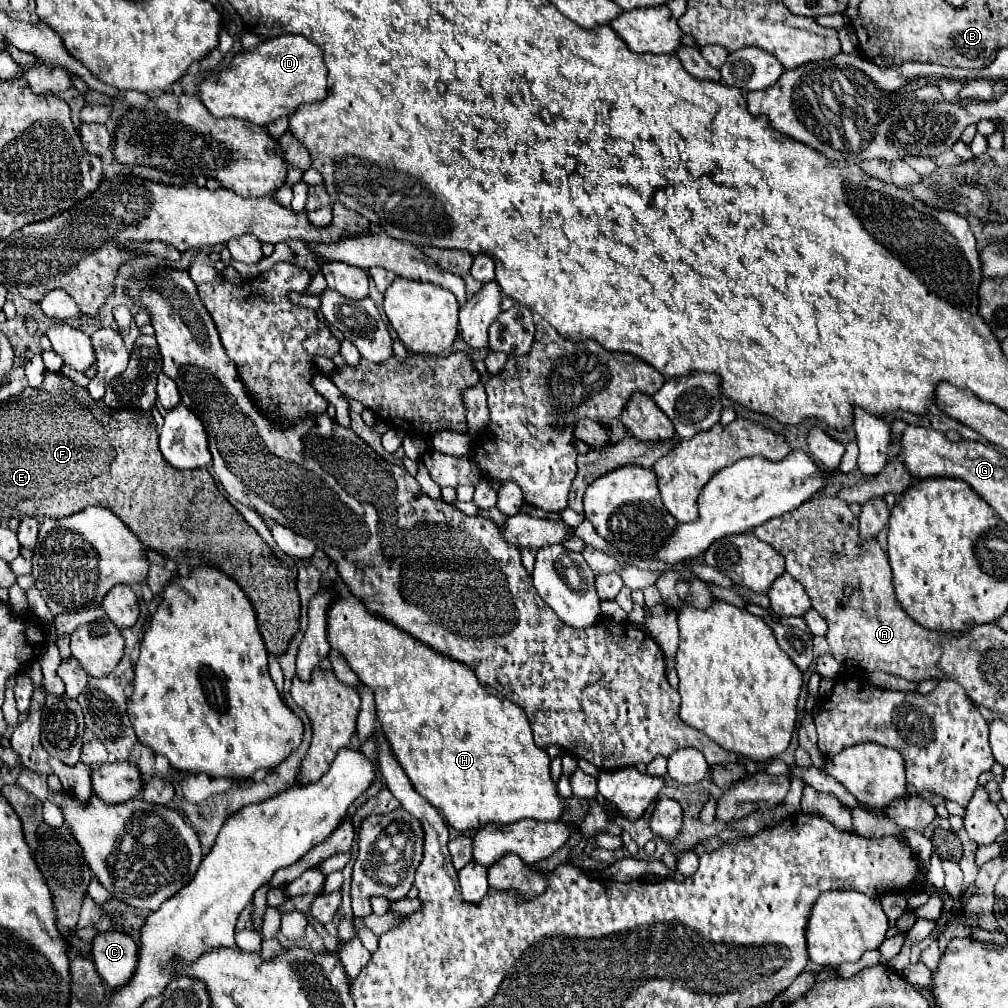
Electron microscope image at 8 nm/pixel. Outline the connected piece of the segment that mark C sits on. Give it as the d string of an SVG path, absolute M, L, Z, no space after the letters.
M100 932L92 940L92 958L96 970L100 978L112 988L118 988L130 980L136 968L136 956L138 946L126 932Z

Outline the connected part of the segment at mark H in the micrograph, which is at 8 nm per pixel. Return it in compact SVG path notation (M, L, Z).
M340 594L330 604L330 608L328 608L328 642L330 642L332 650L342 654L346 664L356 672L358 680L372 690L374 700L376 700L376 716L380 722L380 730L392 748L394 758L398 760L398 764L402 766L406 776L410 778L414 790L422 798L426 798L434 808L438 808L452 828L462 832L462 830L478 830L480 826L484 826L488 822L510 824L510 822L518 822L522 818L534 818L534 820L558 820L560 818L562 804L558 802L558 788L550 780L550 758L548 758L546 750L540 750L534 744L532 730L528 726L528 718L526 718L524 710L512 702L504 702L502 698L496 698L494 694L490 694L478 682L478 678L470 666L464 666L458 660L450 660L450 658L446 658L446 654L438 654L434 648L426 646L424 642L418 642L416 638L410 638L410 634L406 634L404 630L398 630L398 626L394 626L392 622L382 620L382 616L368 612L364 602L360 602L360 598L356 598L354 594Z

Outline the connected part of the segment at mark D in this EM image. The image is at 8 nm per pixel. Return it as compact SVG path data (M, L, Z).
M286 34L286 36L264 40L252 50L238 52L232 60L232 66L222 70L220 76L210 76L200 82L198 94L200 94L202 104L208 108L208 112L214 118L236 116L242 120L250 120L256 126L268 126L270 122L276 122L282 116L290 116L300 104L322 100L326 96L326 72L328 70L322 60L322 50L318 46L304 40L302 36Z

